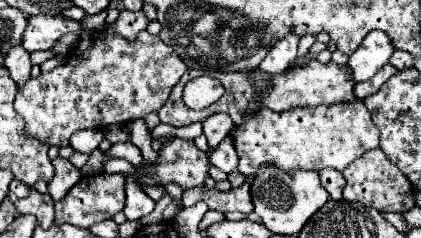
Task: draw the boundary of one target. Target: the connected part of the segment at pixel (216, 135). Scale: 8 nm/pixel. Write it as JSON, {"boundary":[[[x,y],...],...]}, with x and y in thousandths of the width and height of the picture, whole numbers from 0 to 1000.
{"boundary":[[[532,475],[499,483],[494,500],[480,508],[480,525],[485,525],[485,567],[494,584],[499,626],[508,626],[542,567],[542,550],[556,534],[551,500],[542,500],[542,483],[532,483]]]}

